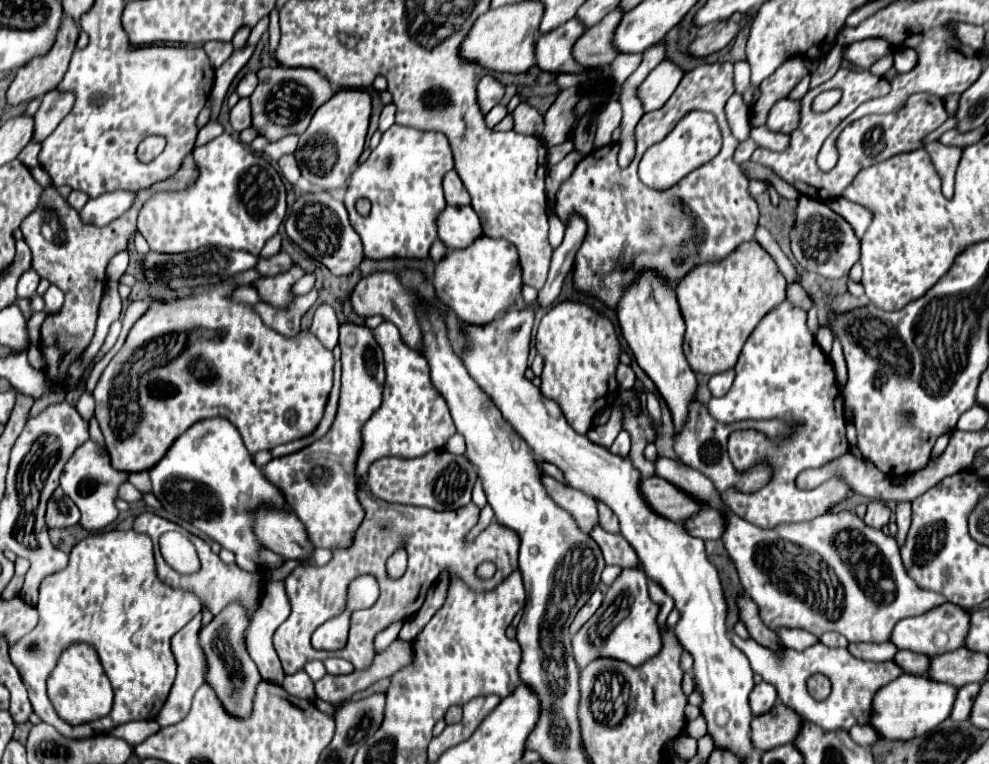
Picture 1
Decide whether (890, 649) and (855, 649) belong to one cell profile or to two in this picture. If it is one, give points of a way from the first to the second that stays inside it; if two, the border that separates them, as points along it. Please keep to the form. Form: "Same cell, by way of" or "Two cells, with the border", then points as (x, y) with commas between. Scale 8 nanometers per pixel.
Same cell, by way of (872, 652)

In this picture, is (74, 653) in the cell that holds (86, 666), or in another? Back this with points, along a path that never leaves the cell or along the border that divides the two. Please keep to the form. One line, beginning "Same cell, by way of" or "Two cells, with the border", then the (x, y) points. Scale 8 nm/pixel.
Same cell, by way of (78, 662)

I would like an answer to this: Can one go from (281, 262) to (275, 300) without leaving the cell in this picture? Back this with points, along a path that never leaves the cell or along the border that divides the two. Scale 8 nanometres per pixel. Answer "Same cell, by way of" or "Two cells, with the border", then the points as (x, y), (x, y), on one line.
Two cells, with the border (263, 276), (277, 276), (278, 274), (283, 274), (284, 272), (290, 270), (290, 268), (294, 266), (294, 264), (297, 261)

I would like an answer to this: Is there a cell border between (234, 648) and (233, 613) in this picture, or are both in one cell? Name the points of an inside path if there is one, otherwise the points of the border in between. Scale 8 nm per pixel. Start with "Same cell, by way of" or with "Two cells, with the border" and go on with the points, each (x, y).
Same cell, by way of (234, 631)

